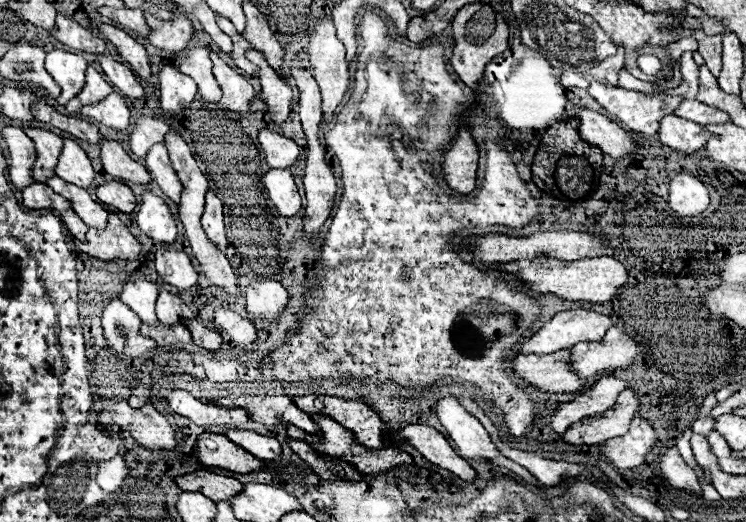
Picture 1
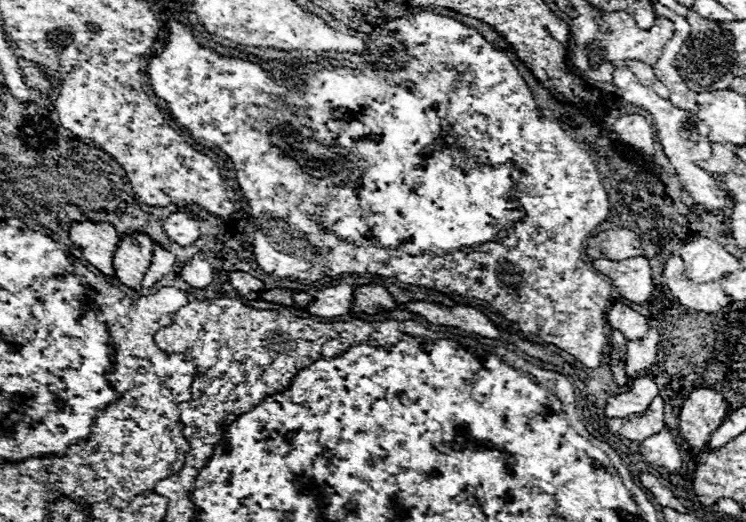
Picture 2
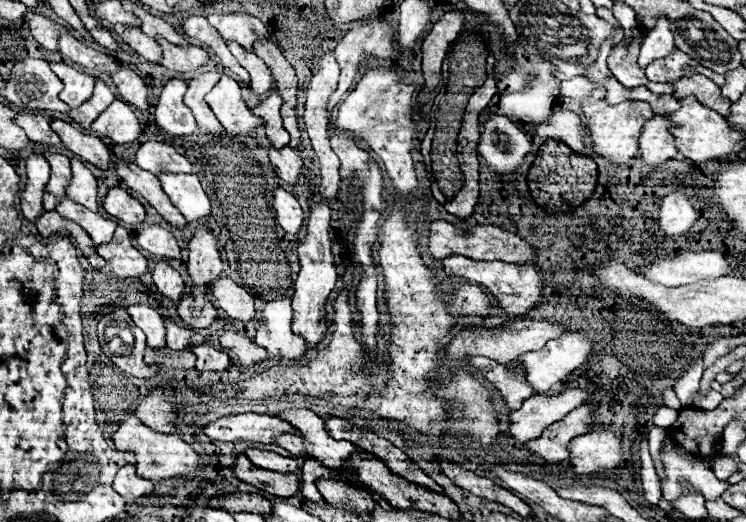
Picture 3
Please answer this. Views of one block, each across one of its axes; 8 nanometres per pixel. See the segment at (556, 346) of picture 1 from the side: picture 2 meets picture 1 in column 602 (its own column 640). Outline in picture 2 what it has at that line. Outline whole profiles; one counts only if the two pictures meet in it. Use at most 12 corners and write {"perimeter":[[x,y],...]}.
{"perimeter":[[624,304],[606,312],[610,328],[628,340],[648,330],[646,318]]}

